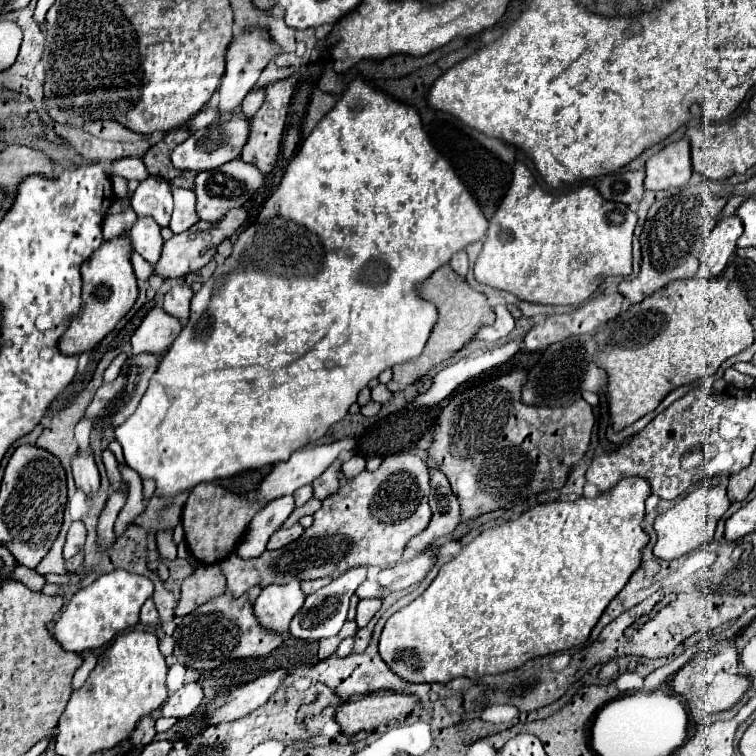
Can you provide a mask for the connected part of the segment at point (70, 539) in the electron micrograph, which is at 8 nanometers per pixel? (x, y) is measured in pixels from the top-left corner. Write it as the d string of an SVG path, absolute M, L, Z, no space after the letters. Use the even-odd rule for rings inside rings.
M72 522L68 536L66 536L66 544L64 544L64 558L72 558L78 550L82 550L86 540L86 528L82 526L82 522Z

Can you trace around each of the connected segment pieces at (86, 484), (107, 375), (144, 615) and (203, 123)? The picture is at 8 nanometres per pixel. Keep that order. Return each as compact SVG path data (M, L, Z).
M90 448L74 454L72 474L74 474L76 486L80 490L84 490L86 496L96 494L96 490L100 486L100 476L98 476L98 468L96 468L96 462L94 462L94 452Z
M122 352L108 368L106 368L106 372L104 372L104 382L112 382L112 380L116 380L118 378L118 374L120 374L120 368L122 368L122 364L124 364L124 360L126 360L126 354Z
M148 598L148 600L146 600L146 604L142 606L140 622L142 622L142 624L150 624L150 626L158 626L158 624L160 624L158 610L156 610L156 606L154 606L154 600L152 600L152 598Z
M216 108L200 110L200 112L194 116L192 124L190 124L190 132L196 132L196 130L200 130L200 128L206 128L206 126L212 124L216 118L218 118L218 110L216 110Z

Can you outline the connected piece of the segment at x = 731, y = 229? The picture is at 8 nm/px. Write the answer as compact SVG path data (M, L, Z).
M728 216L728 218L722 218L704 240L700 250L700 264L706 264L710 268L712 278L720 276L722 270L726 268L728 258L732 256L736 248L736 240L742 234L742 230L744 228L740 218Z

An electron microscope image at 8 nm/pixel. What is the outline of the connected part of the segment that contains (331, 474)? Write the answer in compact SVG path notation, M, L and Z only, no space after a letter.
M340 460L334 462L320 478L316 478L316 480L312 482L312 486L314 486L314 498L324 500L326 496L330 496L330 494L338 488L338 478L336 478L336 474L338 474L340 466L342 466Z

